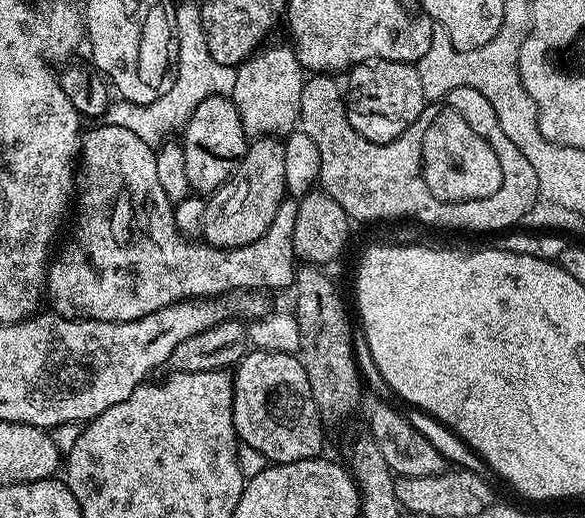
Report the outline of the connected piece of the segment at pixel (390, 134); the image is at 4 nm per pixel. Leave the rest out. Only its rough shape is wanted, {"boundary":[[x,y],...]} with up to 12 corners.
{"boundary":[[368,60],[343,80],[345,113],[386,144],[422,119],[413,64]]}

